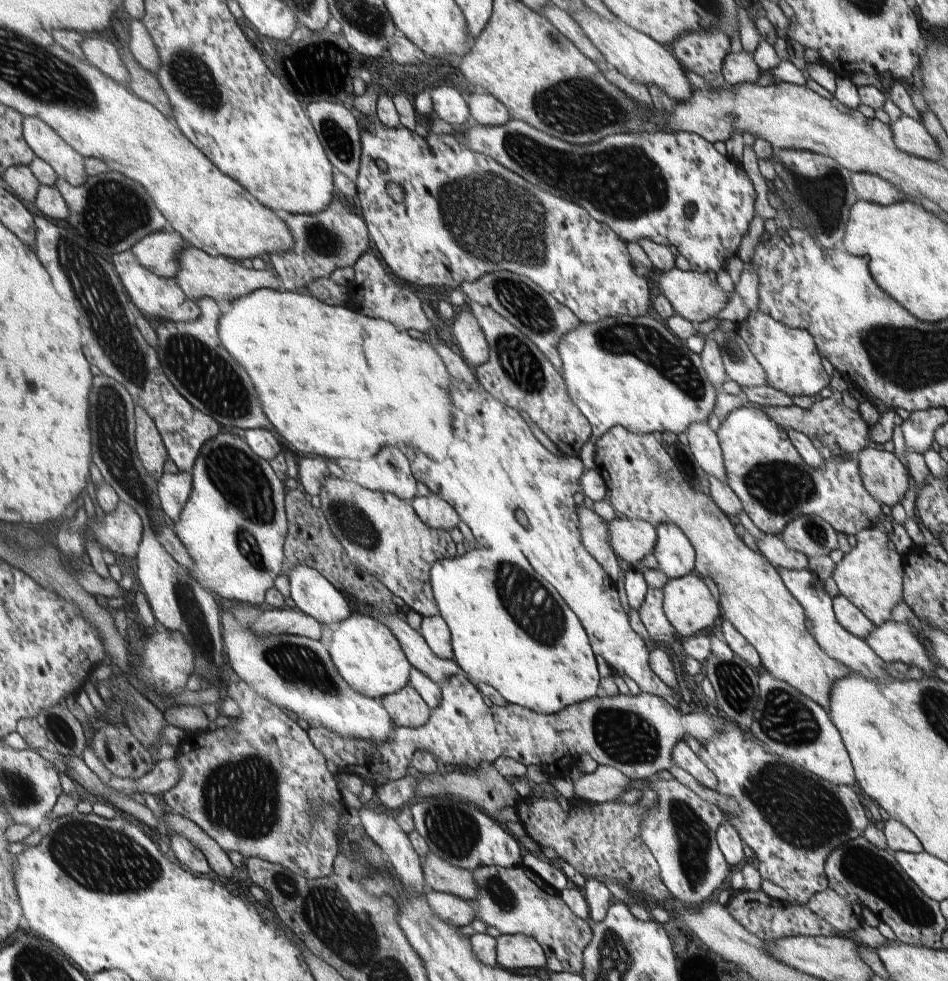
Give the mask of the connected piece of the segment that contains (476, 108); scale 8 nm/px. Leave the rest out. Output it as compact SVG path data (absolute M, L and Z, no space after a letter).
M468 94L471 121L482 126L503 126L511 120L508 108L490 94Z

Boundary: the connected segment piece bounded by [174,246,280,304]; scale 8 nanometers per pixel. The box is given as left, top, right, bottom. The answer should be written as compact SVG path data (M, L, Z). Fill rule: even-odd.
M188 246L180 252L178 274L174 276L174 280L178 281L178 286L182 288L182 292L185 292L186 296L194 301L206 296L206 298L216 301L217 304L236 300L236 298L246 296L254 290L262 290L262 288L278 290L280 288L276 274L270 270L250 270L250 268L243 266L240 261L230 260L226 256L209 256L208 253L192 246Z

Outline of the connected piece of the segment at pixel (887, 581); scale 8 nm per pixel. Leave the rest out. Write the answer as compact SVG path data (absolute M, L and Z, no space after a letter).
M879 526L861 531L856 546L844 554L832 573L839 595L848 598L875 626L891 621L892 608L903 599L904 558L892 548L890 533Z

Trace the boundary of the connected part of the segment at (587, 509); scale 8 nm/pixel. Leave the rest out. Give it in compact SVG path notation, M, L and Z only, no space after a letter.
M578 506L578 524L582 532L582 544L586 544L586 550L598 564L605 568L612 580L618 580L622 570L618 564L618 557L610 546L608 536L608 522L594 512L591 506Z

